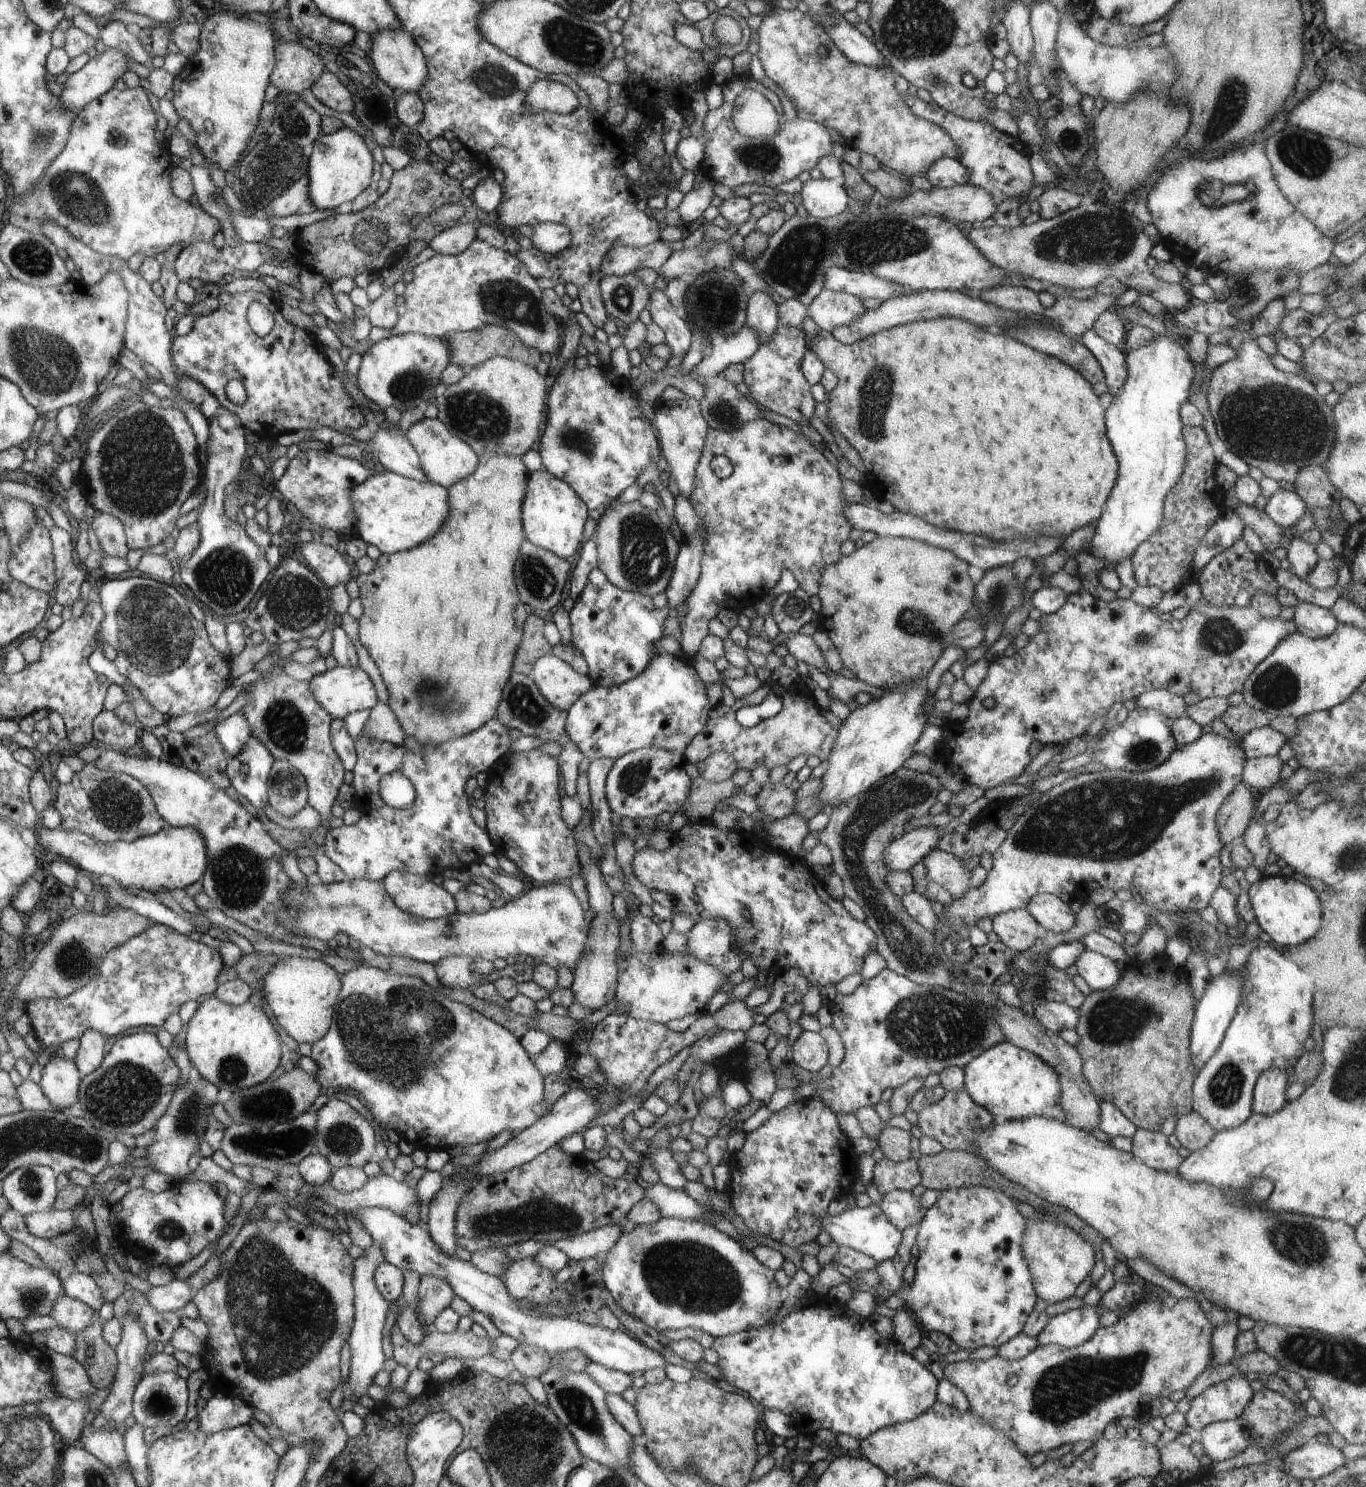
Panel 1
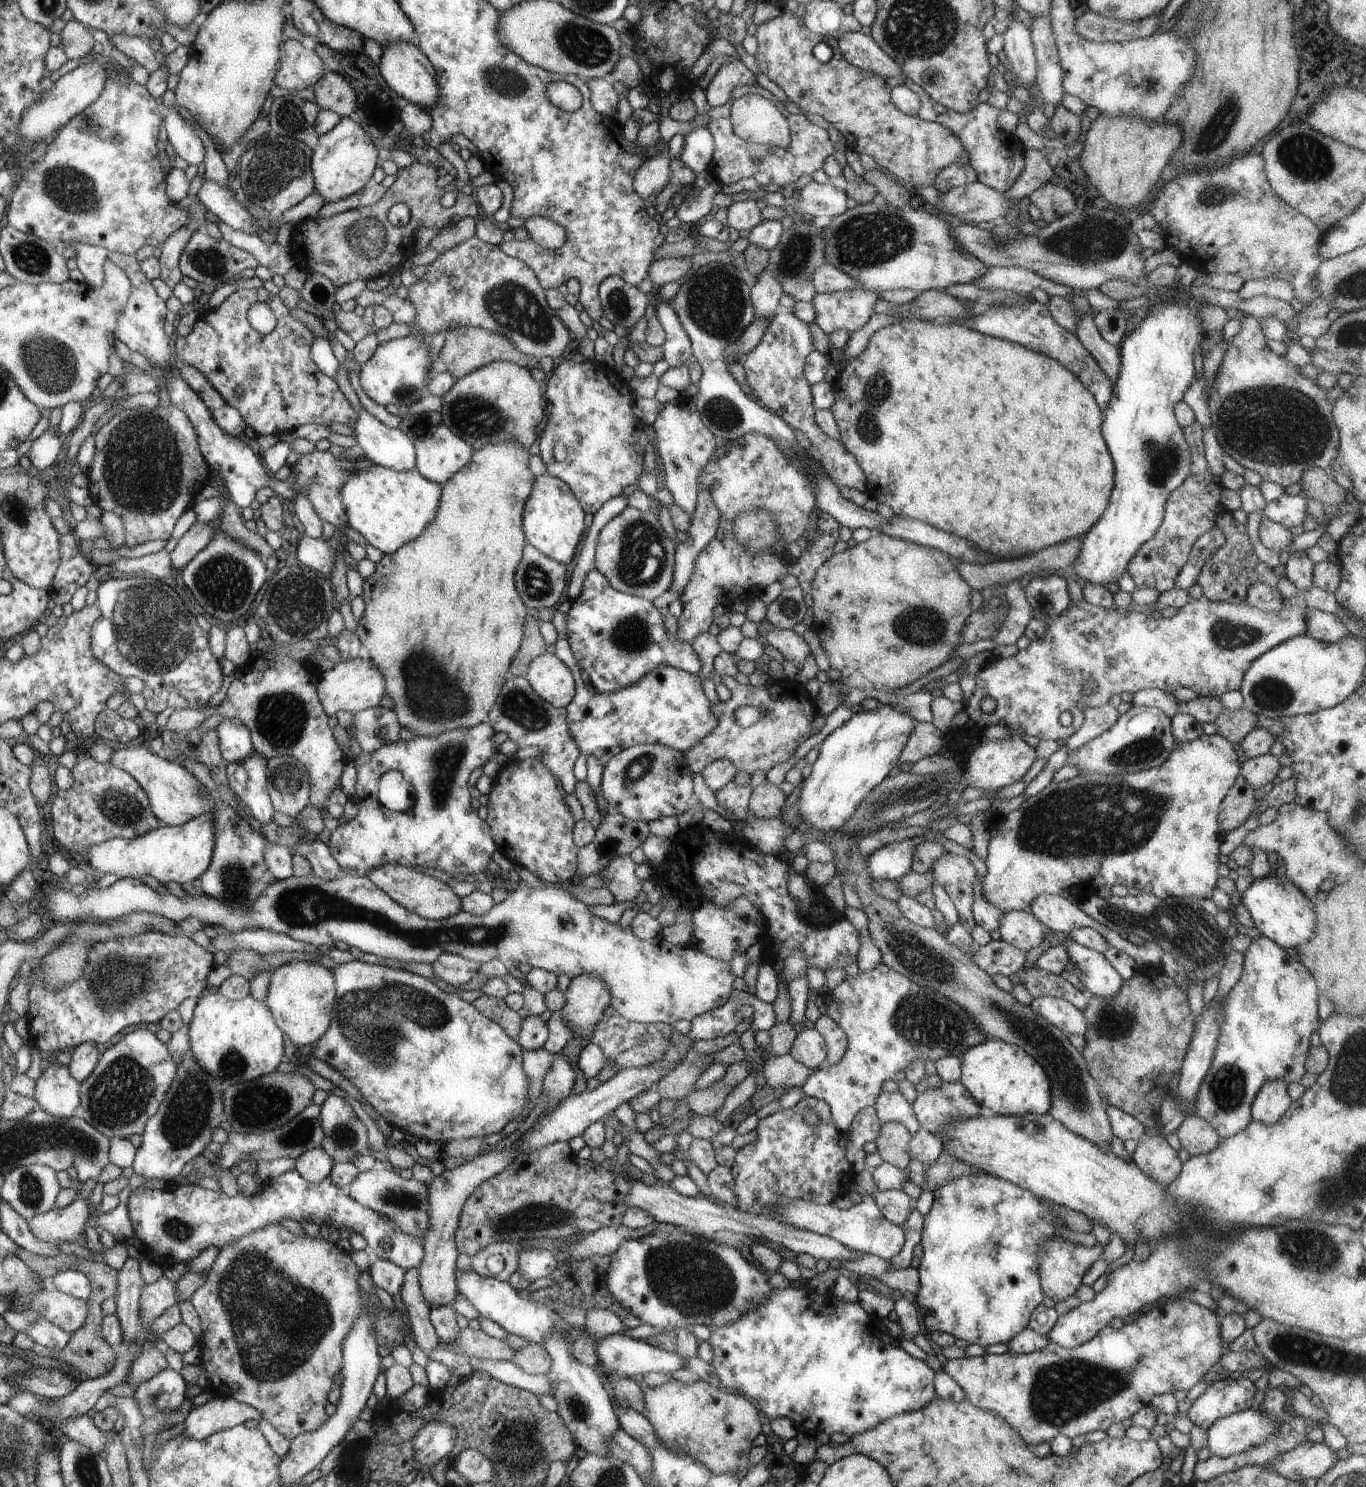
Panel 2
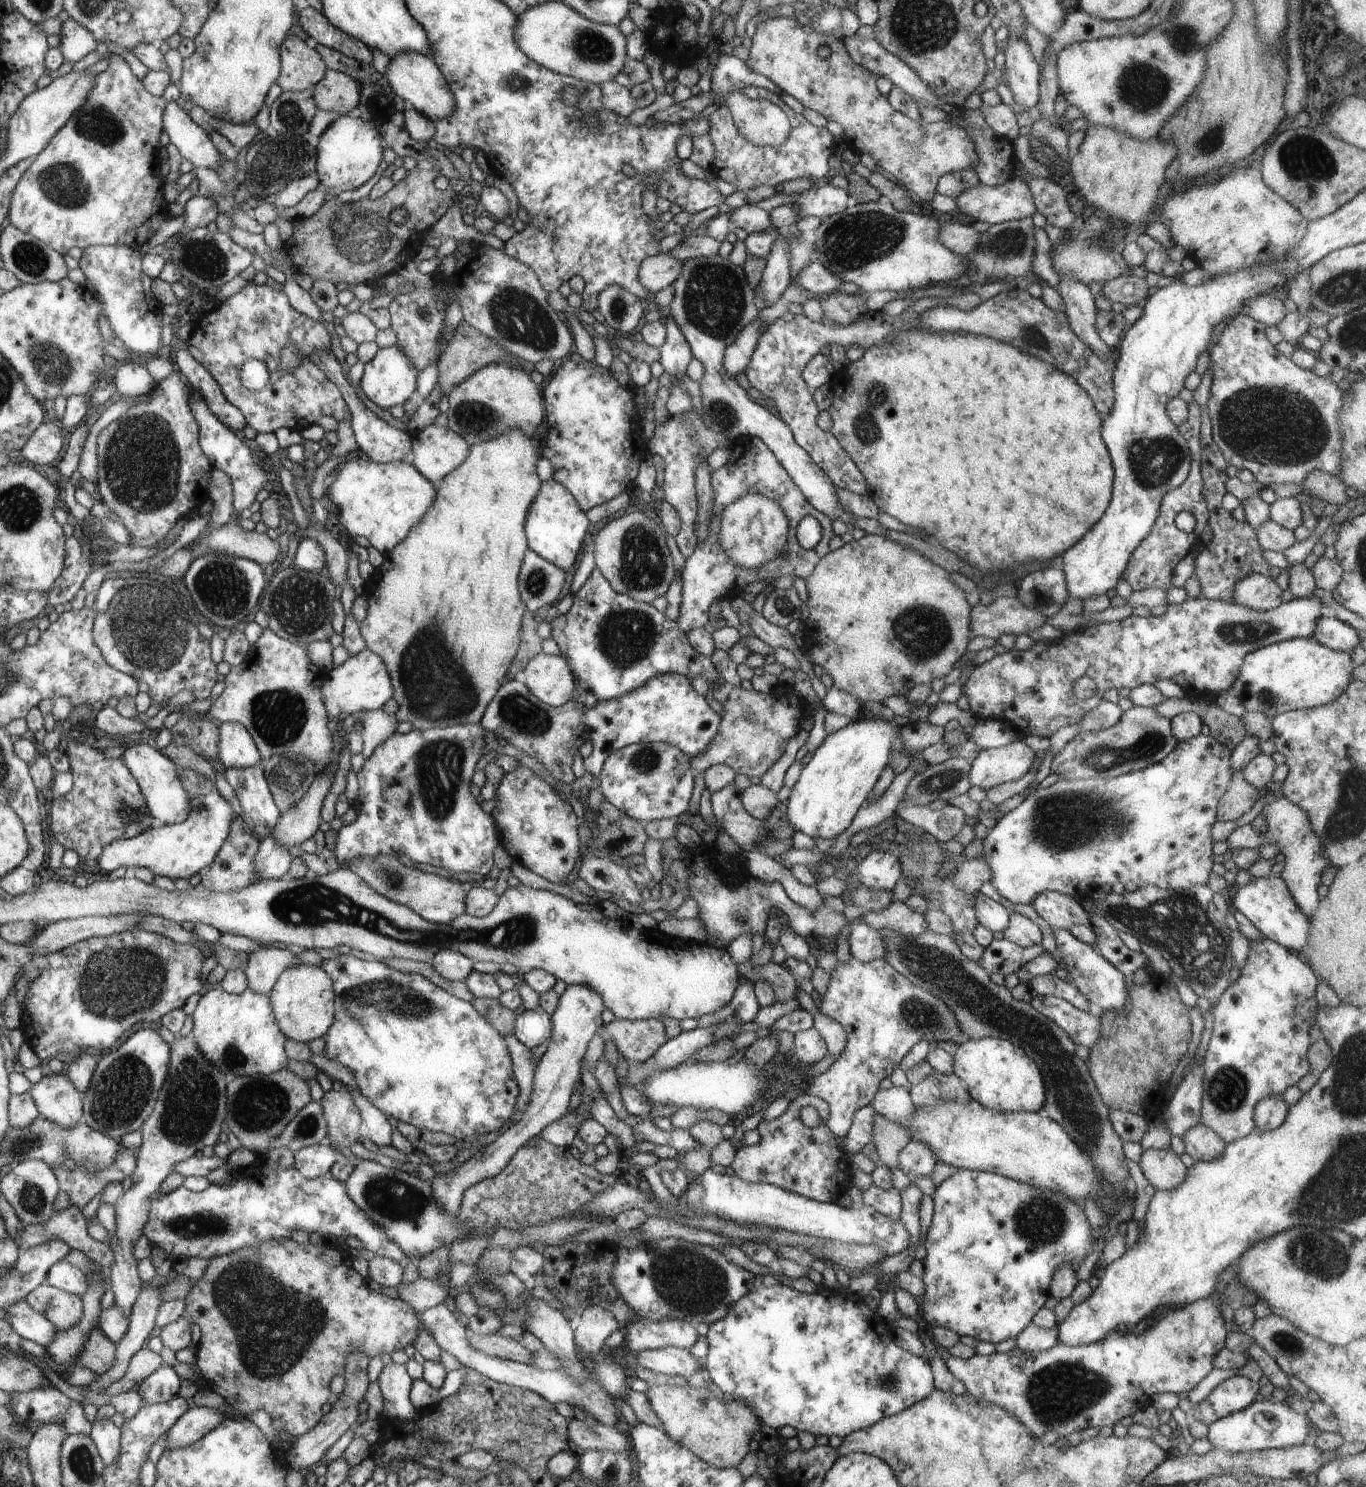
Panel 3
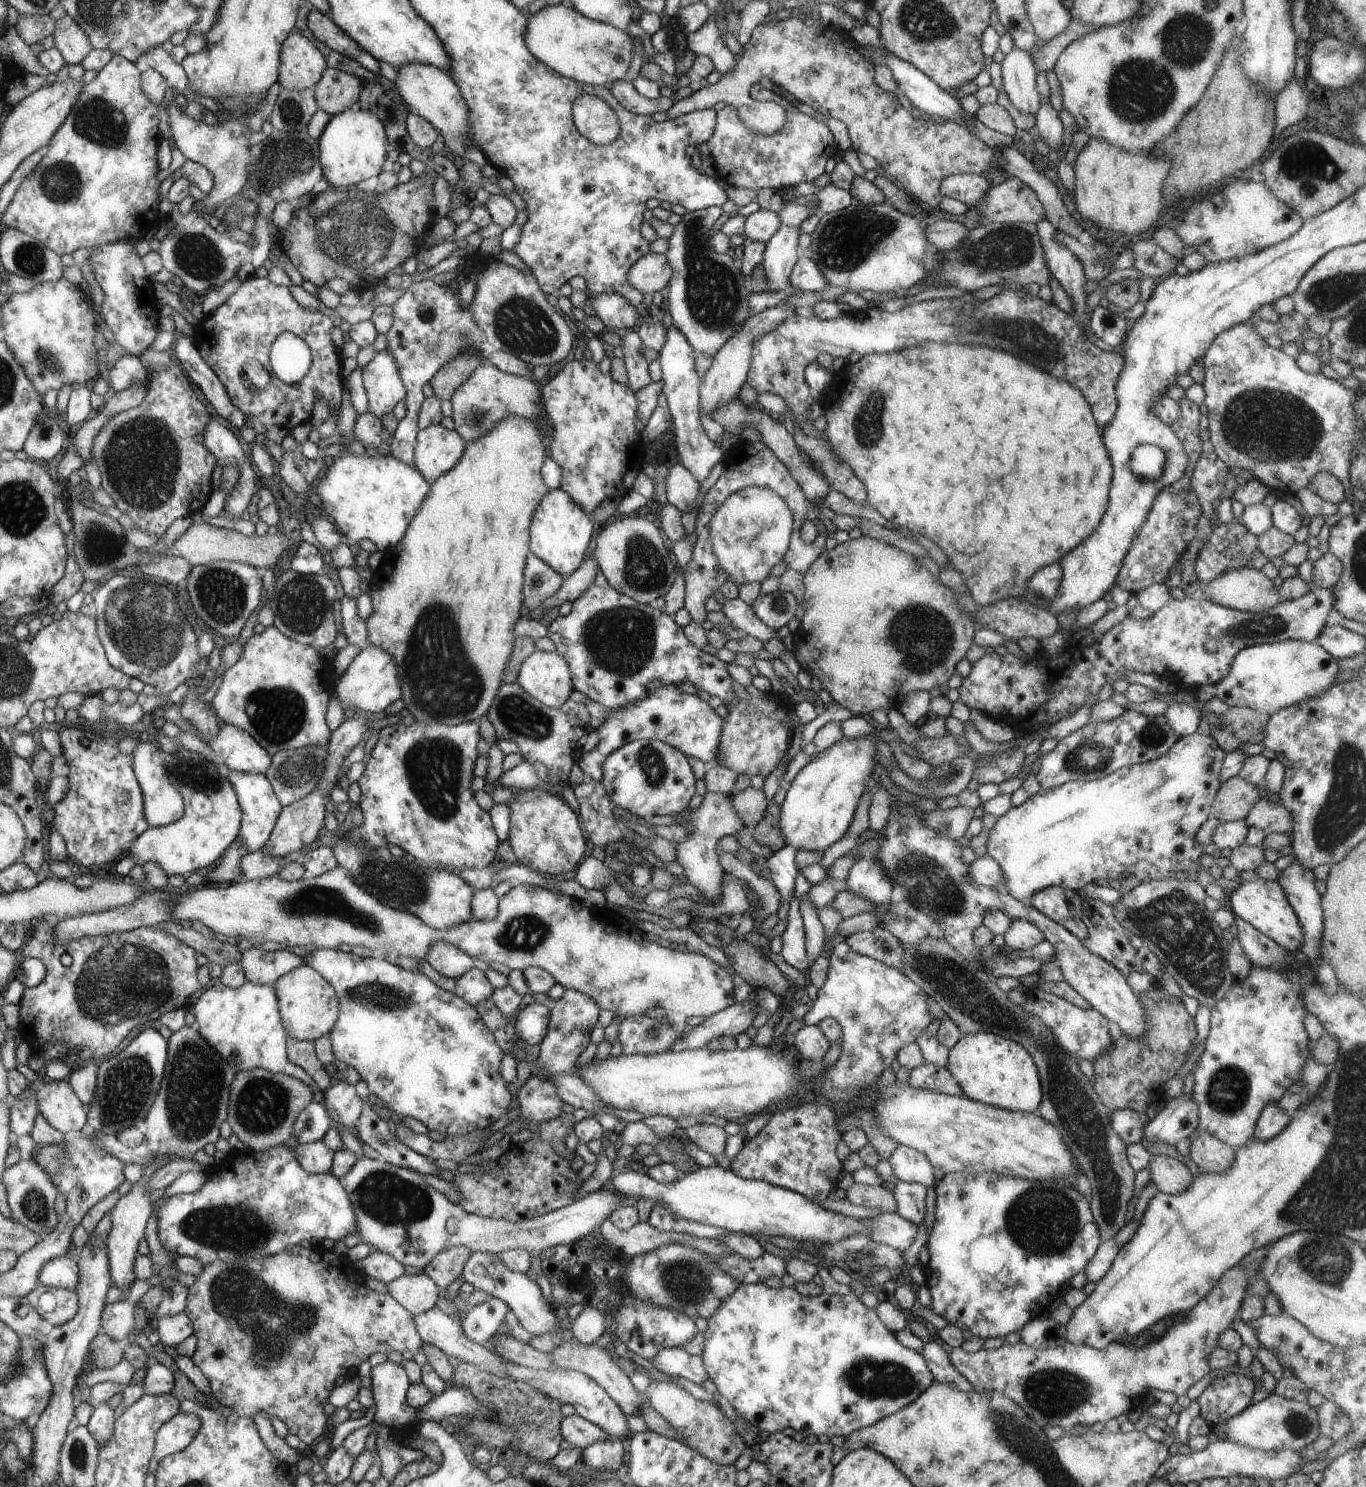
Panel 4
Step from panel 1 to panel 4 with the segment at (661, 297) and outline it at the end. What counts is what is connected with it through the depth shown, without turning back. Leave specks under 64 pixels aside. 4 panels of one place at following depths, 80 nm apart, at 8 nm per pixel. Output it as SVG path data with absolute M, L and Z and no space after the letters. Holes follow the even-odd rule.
M673 326L667 329L665 344L660 350L658 358L662 367L662 383L659 383L659 386L662 387L662 394L666 396L668 402L668 412L670 412L673 422L672 436L674 436L678 460L702 485L714 466L722 462L727 452L724 450L702 450L701 418L699 417L699 390L702 380L696 371L694 348L680 330Z

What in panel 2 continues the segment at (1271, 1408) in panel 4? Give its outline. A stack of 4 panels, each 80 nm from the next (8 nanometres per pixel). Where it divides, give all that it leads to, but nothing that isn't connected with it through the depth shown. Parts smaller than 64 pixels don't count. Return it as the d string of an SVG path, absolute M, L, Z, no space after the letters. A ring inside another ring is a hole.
M1259 1406L1216 1420L1208 1430L1208 1450L1213 1456L1226 1458L1240 1454L1268 1440L1280 1426L1268 1419Z

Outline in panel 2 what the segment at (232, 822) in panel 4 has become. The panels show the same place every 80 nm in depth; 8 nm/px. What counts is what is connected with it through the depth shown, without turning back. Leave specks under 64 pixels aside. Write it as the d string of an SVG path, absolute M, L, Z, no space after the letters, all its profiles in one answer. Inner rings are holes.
M212 813L193 819L180 827L162 826L134 839L114 838L101 845L95 845L86 856L78 858L84 867L91 867L98 873L115 874L120 879L132 878L144 880L152 876L162 886L169 883L192 883L200 879L213 861L216 848L217 823L213 822Z

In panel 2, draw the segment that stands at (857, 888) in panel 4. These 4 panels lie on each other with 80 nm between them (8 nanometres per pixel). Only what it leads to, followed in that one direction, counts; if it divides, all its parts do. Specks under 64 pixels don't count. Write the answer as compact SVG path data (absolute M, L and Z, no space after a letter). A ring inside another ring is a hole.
M909 839L888 844L872 852L868 858L868 868L873 880L899 880L912 867L916 845Z

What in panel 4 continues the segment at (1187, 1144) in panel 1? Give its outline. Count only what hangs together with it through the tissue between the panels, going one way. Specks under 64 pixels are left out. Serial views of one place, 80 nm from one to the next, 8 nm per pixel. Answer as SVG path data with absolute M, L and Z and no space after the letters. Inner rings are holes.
M1198 1129L1196 1134L1190 1137L1189 1156L1200 1171L1222 1174L1234 1164L1236 1149L1220 1142L1218 1138L1210 1135L1210 1132Z

